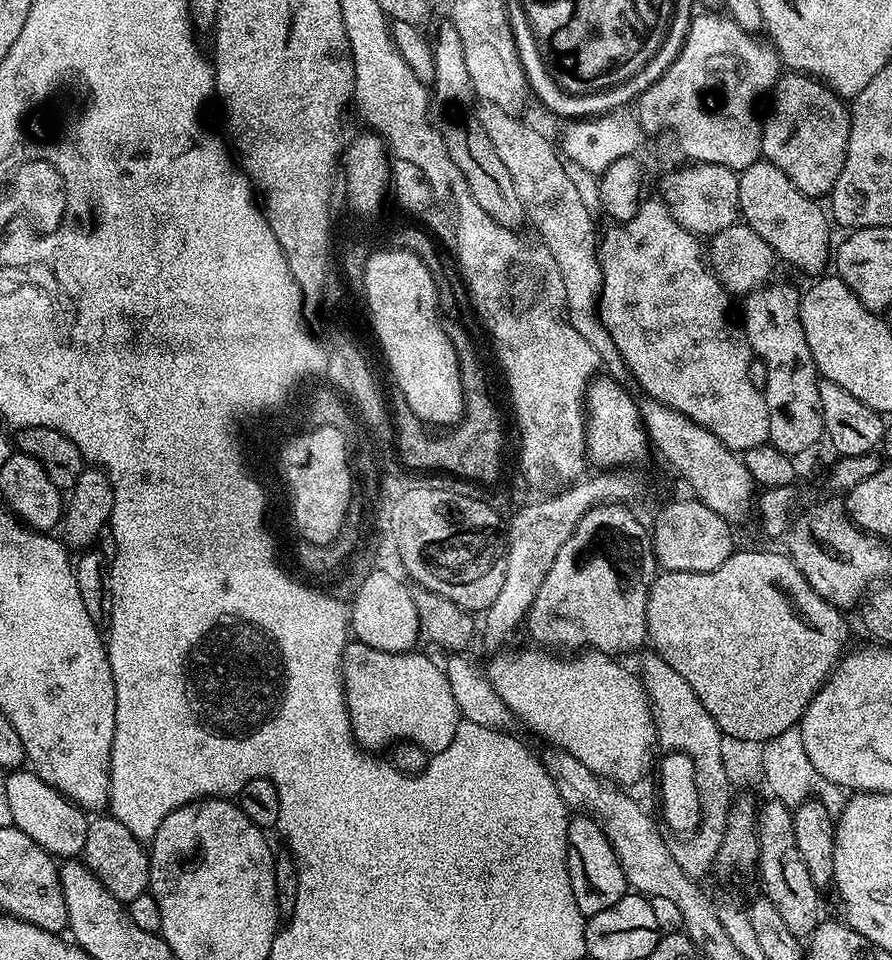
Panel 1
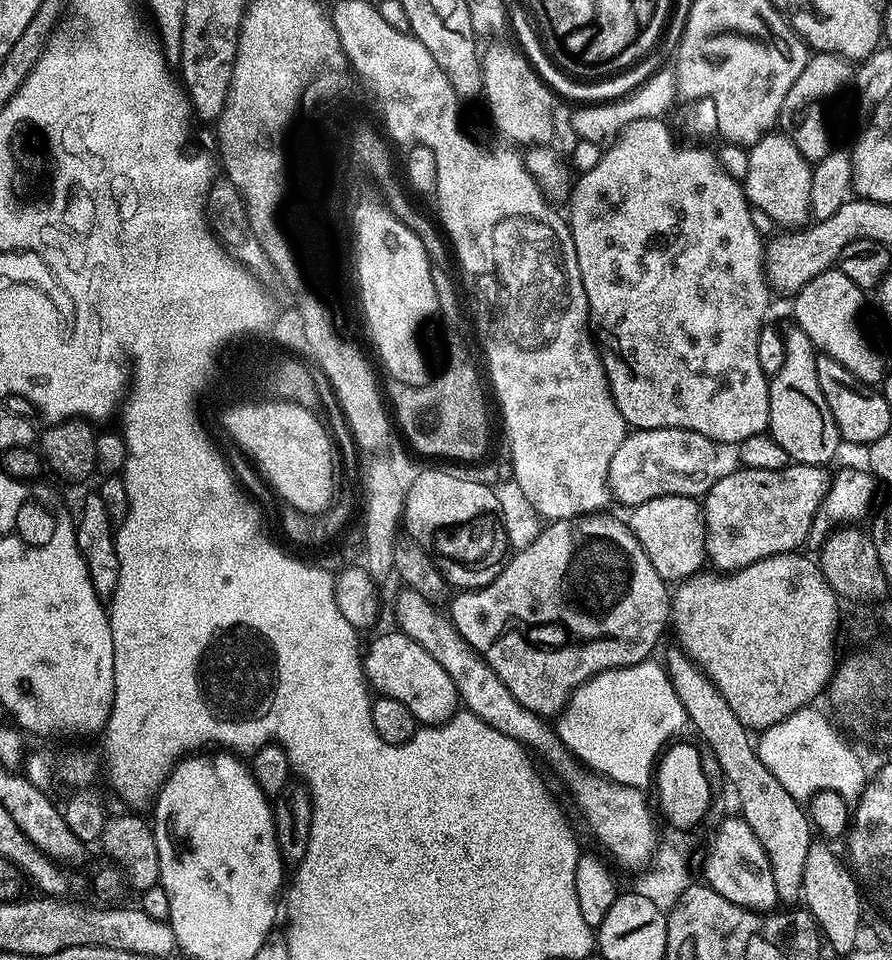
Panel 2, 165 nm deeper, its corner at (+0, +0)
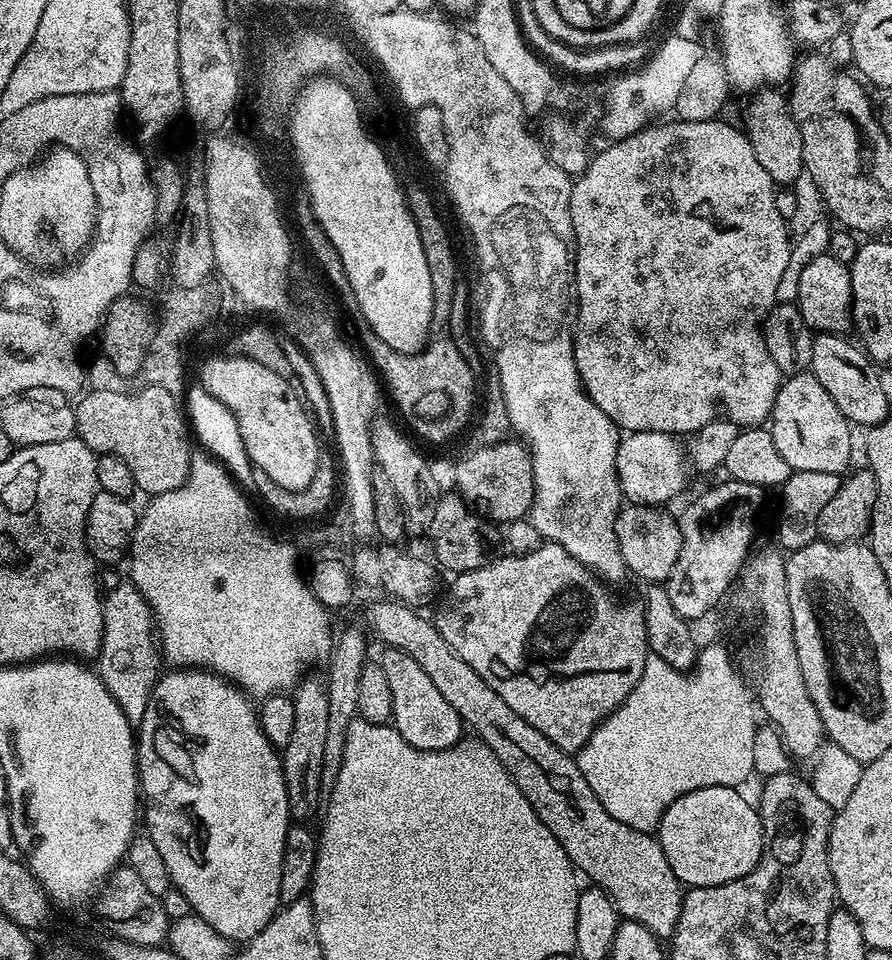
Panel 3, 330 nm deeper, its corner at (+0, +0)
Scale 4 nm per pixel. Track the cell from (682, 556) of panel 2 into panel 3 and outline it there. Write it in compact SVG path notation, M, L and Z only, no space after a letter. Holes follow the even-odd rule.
M633 503L621 507L616 516L616 537L624 567L629 573L637 572L644 580L652 580L648 582L667 581L684 545L682 527L667 510L664 506Z

